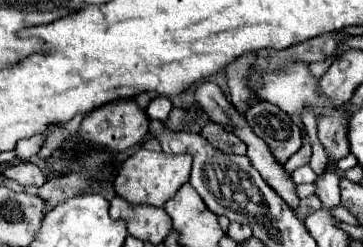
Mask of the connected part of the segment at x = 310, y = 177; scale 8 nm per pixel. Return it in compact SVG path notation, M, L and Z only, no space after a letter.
M304 165L304 167L298 167L292 171L292 179L296 185L302 185L302 183L314 183L316 181L316 173L312 171L310 165Z

